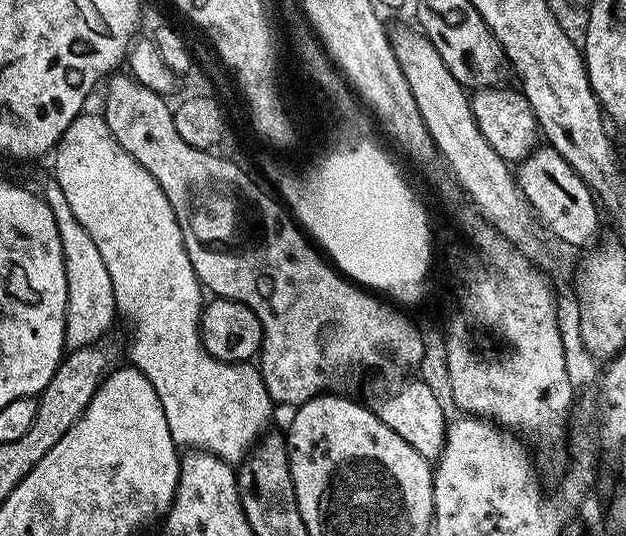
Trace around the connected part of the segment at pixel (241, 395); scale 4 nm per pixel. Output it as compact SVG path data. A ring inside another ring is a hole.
M84 111L69 123L53 150L54 157L53 176L73 215L101 251L113 283L118 316L124 317L131 328L130 364L153 383L153 391L157 391L161 399L161 411L165 411L165 423L169 423L169 435L173 435L176 446L188 445L188 450L211 453L228 463L242 462L264 436L265 427L271 421L273 402L254 364L219 361L205 351L199 334L205 290L193 271L193 263L189 263L183 232L169 199L165 199L165 191L161 191L157 179L113 139L107 120L98 112Z

